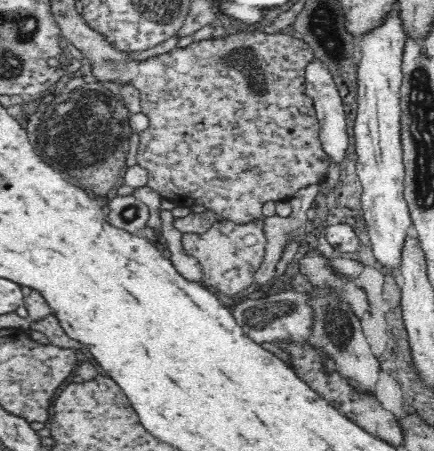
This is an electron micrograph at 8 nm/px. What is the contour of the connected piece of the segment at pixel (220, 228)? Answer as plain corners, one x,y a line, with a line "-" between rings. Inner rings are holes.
260,215
237,225
227,219
217,219
205,233
183,233
179,239
181,255
195,260
201,270
202,283
232,296
254,283
255,272
266,254
265,221

